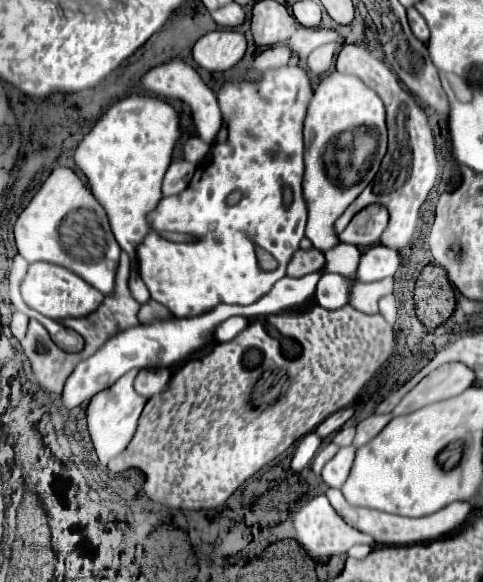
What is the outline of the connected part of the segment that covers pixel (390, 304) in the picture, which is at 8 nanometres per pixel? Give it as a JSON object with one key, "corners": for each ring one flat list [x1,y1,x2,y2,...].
{"corners":[[392,294,382,296,382,298,378,300,378,306,380,306,380,314,382,314,390,324,394,324,394,320,396,320,396,300,394,300,394,296,392,296]]}

